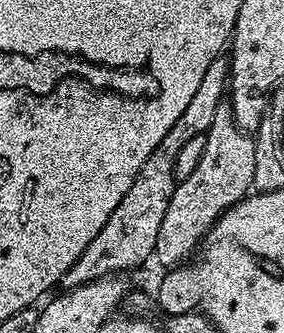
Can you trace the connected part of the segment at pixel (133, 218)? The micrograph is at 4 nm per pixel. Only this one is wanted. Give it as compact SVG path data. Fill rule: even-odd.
M220 55L208 67L204 79L200 82L200 88L192 94L192 100L188 108L176 123L172 123L168 135L160 139L156 151L144 159L144 167L140 167L140 175L128 187L128 195L120 199L116 211L108 215L108 223L100 227L96 239L84 247L84 255L68 267L68 271L62 276L60 285L63 290L75 289L84 283L99 281L102 277L129 274L129 269L142 265L146 260L154 257L156 247L156 235L160 232L160 224L164 223L164 211L168 211L168 199L172 199L172 191L175 187L174 168L176 167L176 155L180 155L180 147L188 143L188 139L196 139L206 134L208 127L212 127L212 119L216 116L216 107L224 103L228 93L230 80L230 62L225 56Z

